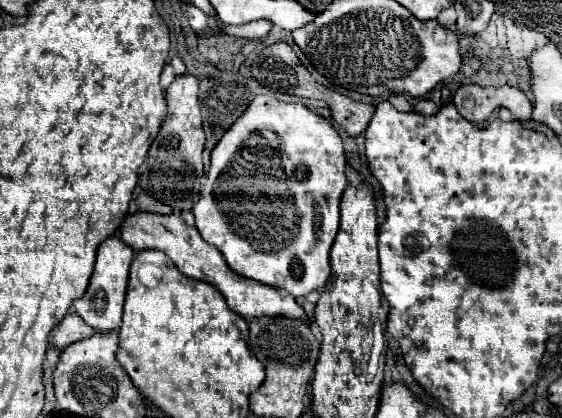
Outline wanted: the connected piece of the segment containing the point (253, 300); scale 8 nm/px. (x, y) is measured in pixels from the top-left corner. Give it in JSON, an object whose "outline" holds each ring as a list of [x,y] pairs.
{"outline":[[[135,211],[133,215],[125,215],[125,219],[121,221],[121,227],[119,227],[119,239],[135,251],[143,251],[143,249],[163,251],[183,275],[217,287],[221,291],[221,295],[225,297],[227,305],[245,319],[291,317],[293,321],[307,321],[307,325],[311,325],[311,319],[307,317],[303,307],[297,305],[297,301],[289,293],[283,293],[283,289],[271,289],[269,285],[259,285],[259,281],[245,279],[245,277],[237,275],[235,271],[231,271],[231,267],[223,261],[219,249],[215,249],[213,245],[203,241],[203,237],[199,237],[199,231],[195,227],[185,225],[185,221],[181,219],[179,213],[157,215],[157,213]]]}

